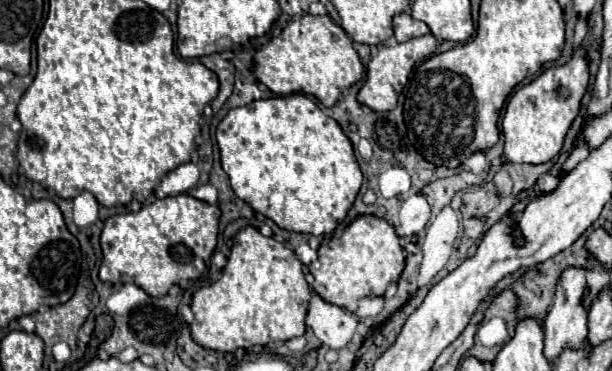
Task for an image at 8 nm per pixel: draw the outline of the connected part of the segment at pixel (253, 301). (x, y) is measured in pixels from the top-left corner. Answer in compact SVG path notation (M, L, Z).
M245 226L237 232L235 246L231 248L227 266L221 274L223 276L215 284L201 288L193 294L191 310L195 314L195 320L191 324L191 336L197 344L219 352L235 352L235 348L251 348L255 344L267 346L279 340L287 342L305 334L305 316L311 294L303 274L303 264L291 248L273 238L265 238L253 226Z

